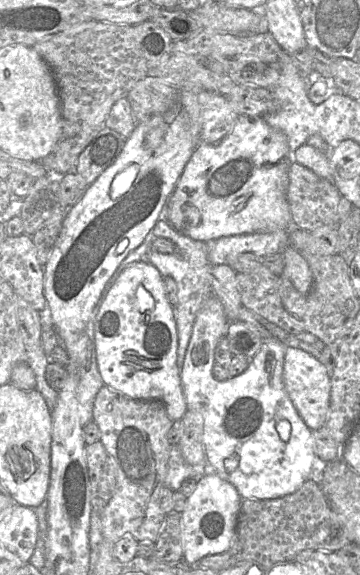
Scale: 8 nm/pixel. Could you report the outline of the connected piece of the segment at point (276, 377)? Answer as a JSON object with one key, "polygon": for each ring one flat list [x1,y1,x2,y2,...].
{"polygon":[[215,295,207,297,198,312,192,328,192,335,186,351,183,367,181,369,181,383,184,396,187,402,187,410,198,411,203,418,203,445,206,454,207,464,212,466,214,473,227,480,235,486,242,499,268,500,276,499,297,491,311,476,317,465,326,464,316,455,313,447,312,430,305,424,300,417,295,406,290,400,283,382,283,369,285,361,285,352,287,346,277,338,264,340,261,349,250,360,249,367,240,375,229,378,225,381,218,381,213,376,213,366,215,365,215,349,220,339,227,335,227,326,229,320,226,316,222,302]]}

